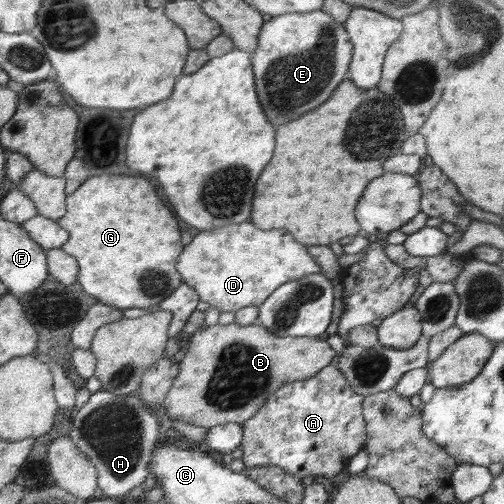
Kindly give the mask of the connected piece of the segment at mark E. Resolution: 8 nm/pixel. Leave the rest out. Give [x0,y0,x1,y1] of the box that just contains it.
[252,9,352,124]

